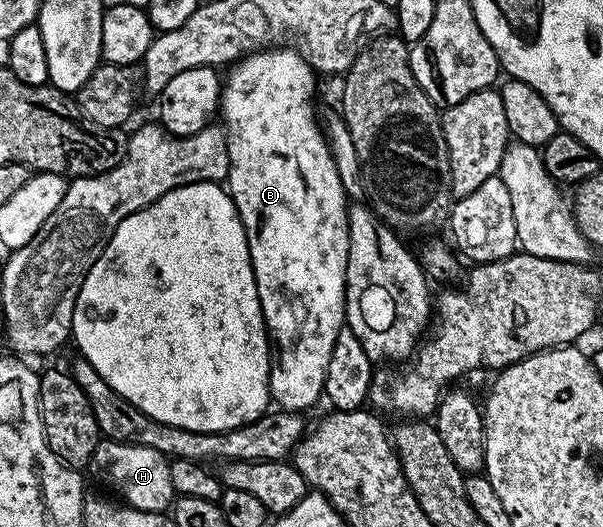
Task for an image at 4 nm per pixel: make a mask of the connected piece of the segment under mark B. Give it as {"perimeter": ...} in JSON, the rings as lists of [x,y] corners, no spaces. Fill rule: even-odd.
{"perimeter":[[[287,48],[246,54],[228,77],[226,74],[221,89],[221,124],[227,130],[229,151],[225,185],[247,233],[247,250],[271,346],[271,401],[283,411],[304,411],[324,396],[329,355],[333,355],[333,343],[337,343],[337,335],[345,325],[349,198],[341,187],[341,175],[337,175],[324,126],[320,118],[315,118],[311,106],[317,74],[302,53]]]}

